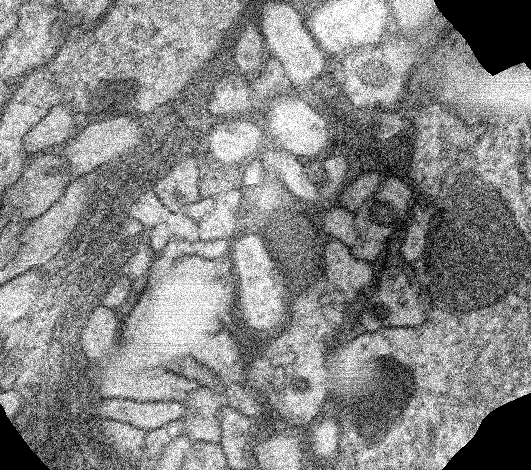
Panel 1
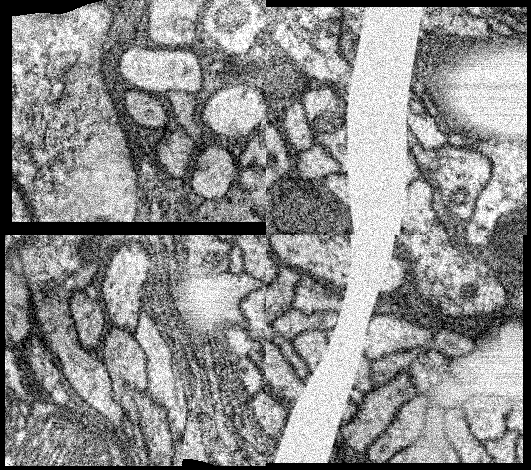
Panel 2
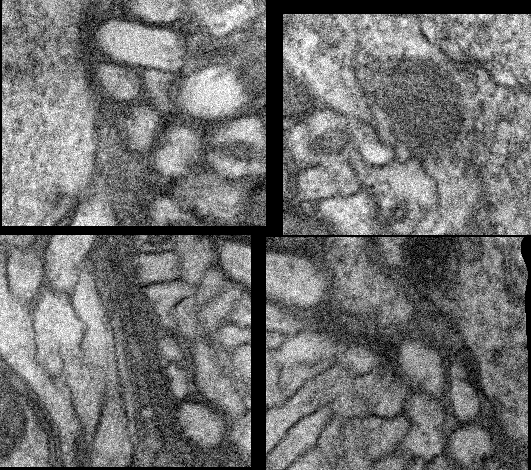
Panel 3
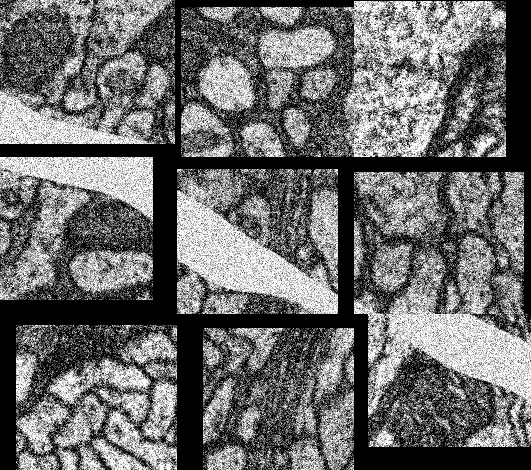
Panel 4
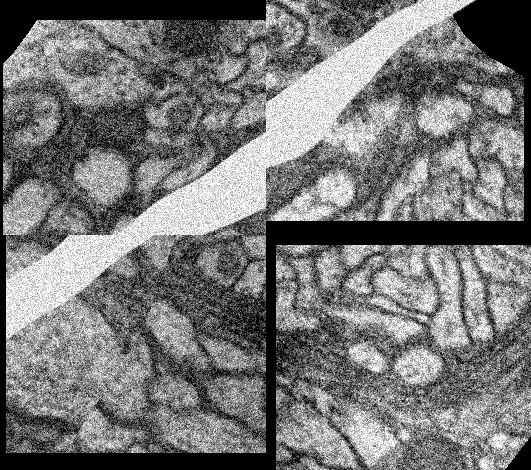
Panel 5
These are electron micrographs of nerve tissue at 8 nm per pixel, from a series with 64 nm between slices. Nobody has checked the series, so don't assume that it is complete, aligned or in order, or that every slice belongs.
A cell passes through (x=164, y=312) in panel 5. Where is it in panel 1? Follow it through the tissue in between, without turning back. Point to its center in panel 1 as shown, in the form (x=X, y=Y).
(x=98, y=143)

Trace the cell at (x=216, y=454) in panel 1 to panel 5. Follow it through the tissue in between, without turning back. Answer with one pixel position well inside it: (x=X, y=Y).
(x=490, y=186)

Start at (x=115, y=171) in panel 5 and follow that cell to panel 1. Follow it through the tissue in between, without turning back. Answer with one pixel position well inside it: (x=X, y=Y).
(x=292, y=124)

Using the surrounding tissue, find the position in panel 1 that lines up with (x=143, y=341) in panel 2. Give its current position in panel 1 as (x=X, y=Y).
(x=73, y=189)

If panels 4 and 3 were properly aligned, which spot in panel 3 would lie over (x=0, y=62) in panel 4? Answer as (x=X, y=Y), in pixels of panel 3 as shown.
(x=457, y=115)

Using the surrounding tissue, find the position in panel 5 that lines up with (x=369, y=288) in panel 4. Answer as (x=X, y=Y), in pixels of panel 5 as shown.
(x=204, y=389)

